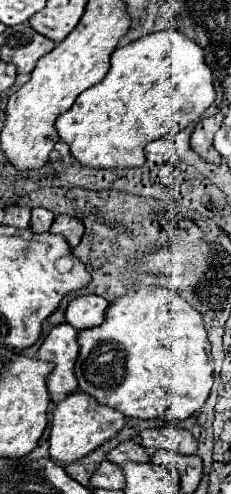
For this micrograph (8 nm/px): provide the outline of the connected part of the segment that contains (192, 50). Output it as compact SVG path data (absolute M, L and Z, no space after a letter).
M177 29L151 33L143 39L117 47L111 55L111 69L101 83L85 89L73 107L57 119L61 141L71 145L71 155L93 169L123 169L141 167L145 163L145 145L161 138L176 135L189 123L199 121L201 113L215 101L213 71L205 63L205 51L193 39Z

